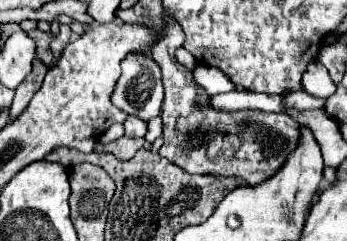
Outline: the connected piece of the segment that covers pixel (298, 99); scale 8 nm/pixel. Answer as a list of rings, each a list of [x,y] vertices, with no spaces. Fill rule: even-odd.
[[[293,91],[289,95],[283,95],[283,101],[287,107],[295,107],[299,111],[305,111],[305,109],[323,109],[325,101],[323,99],[317,99],[313,95],[309,95],[307,91]]]

